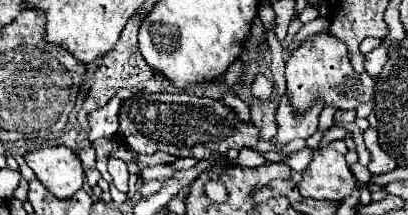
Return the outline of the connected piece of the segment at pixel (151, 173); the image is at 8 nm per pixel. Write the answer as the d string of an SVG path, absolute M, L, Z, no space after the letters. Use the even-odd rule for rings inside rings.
M161 164L161 166L153 166L153 168L149 168L149 166L143 168L141 174L139 174L139 178L141 178L143 182L147 182L147 180L161 180L161 182L167 182L173 174L175 174L175 170L169 168L169 164Z

